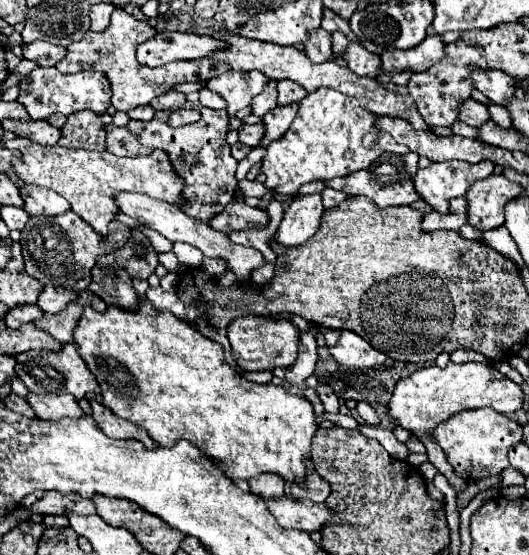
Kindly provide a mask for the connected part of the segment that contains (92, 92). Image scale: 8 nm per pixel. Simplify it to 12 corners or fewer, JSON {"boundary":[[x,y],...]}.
{"boundary":[[100,71],[22,77],[18,101],[32,119],[84,109],[104,115],[112,89]]}

